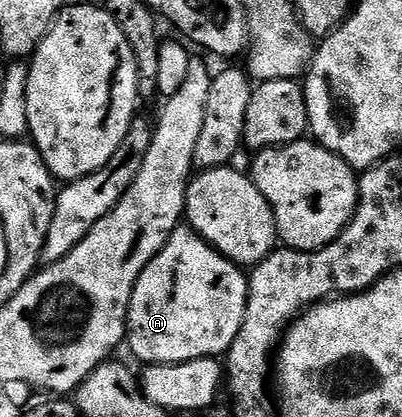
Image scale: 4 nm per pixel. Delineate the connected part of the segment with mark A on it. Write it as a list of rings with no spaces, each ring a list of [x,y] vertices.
[[[178,227],[167,239],[155,259],[139,275],[129,304],[129,328],[127,349],[145,365],[159,363],[187,363],[204,357],[220,358],[228,354],[239,327],[243,327],[243,315],[247,311],[249,278],[246,270],[225,256],[188,227]]]

